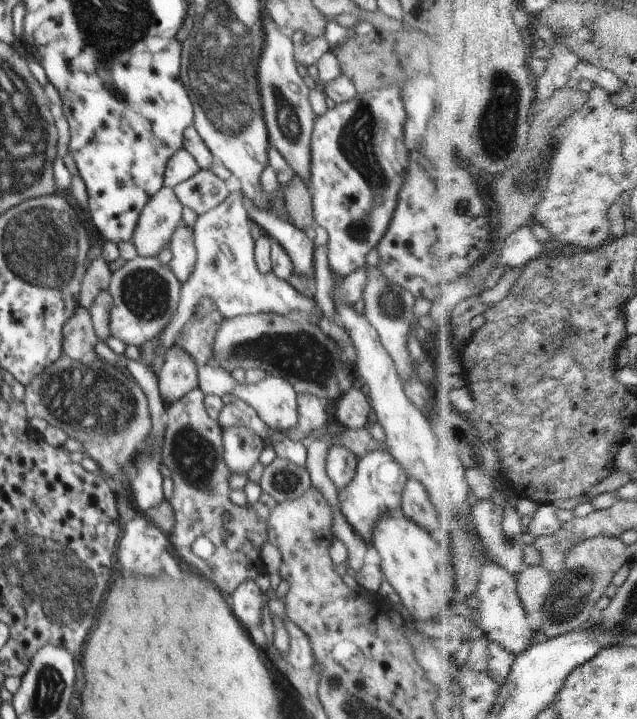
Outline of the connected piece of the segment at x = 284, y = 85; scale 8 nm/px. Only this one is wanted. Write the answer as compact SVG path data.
M268 15L262 19L262 32L264 32L264 44L258 62L257 76L269 144L282 154L282 158L290 164L290 168L302 179L302 182L310 186L312 180L310 138L314 134L312 130L314 130L316 114L308 100L310 88L298 73L297 46L293 44L290 32L280 29L280 26Z

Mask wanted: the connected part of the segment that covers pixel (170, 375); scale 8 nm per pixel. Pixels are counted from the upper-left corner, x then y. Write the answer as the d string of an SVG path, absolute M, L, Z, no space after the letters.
M174 344L166 354L166 364L158 374L157 383L162 402L168 405L198 387L197 367L190 351Z

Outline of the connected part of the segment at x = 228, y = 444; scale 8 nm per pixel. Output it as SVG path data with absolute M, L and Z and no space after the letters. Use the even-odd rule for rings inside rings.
M244 426L222 429L221 438L224 445L222 457L230 472L240 476L248 474L252 466L259 462L258 458L264 447L262 438Z

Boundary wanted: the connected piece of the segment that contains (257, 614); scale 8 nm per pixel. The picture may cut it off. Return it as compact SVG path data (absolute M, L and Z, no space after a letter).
M244 580L234 592L228 597L232 612L240 620L240 624L246 628L250 634L254 635L261 630L262 626L262 606L264 606L263 592L260 590L255 580Z

